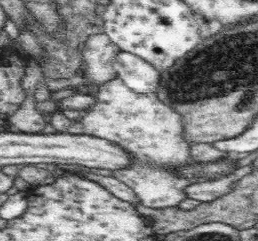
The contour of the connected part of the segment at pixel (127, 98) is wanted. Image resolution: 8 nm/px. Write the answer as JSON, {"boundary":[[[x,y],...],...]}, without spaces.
{"boundary":[[[118,77],[99,86],[95,98],[96,104],[80,118],[84,133],[118,144],[134,159],[132,167],[114,170],[113,176],[130,186],[140,204],[147,208],[177,207],[181,200],[187,198],[187,186],[200,181],[174,174],[183,164],[193,161],[189,155],[191,144],[182,136],[181,115],[161,102],[156,93],[139,94]]]}

